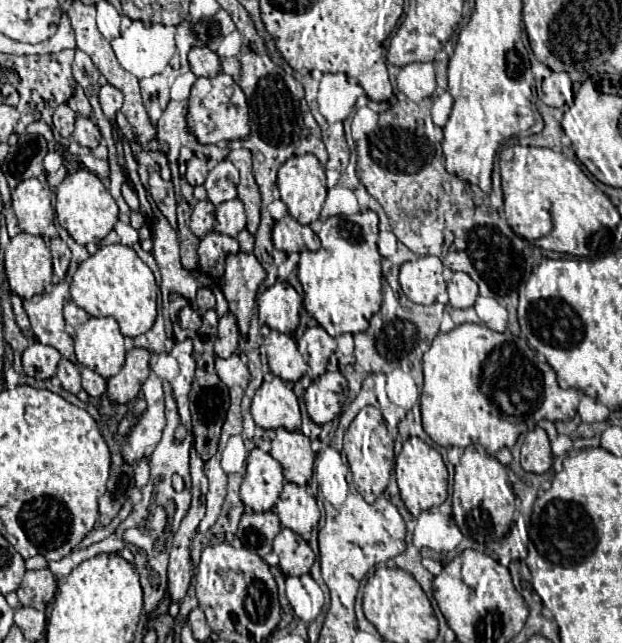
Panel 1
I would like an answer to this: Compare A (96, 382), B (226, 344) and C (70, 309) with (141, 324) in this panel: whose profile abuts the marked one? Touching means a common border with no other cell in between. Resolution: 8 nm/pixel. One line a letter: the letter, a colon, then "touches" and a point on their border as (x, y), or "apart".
A: apart
B: apart
C: touches (80, 307)

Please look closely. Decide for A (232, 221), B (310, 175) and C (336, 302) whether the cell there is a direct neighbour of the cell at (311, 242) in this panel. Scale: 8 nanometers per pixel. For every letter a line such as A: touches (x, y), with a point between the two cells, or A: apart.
A: apart
B: touches (297, 220)
C: touches (313, 250)

